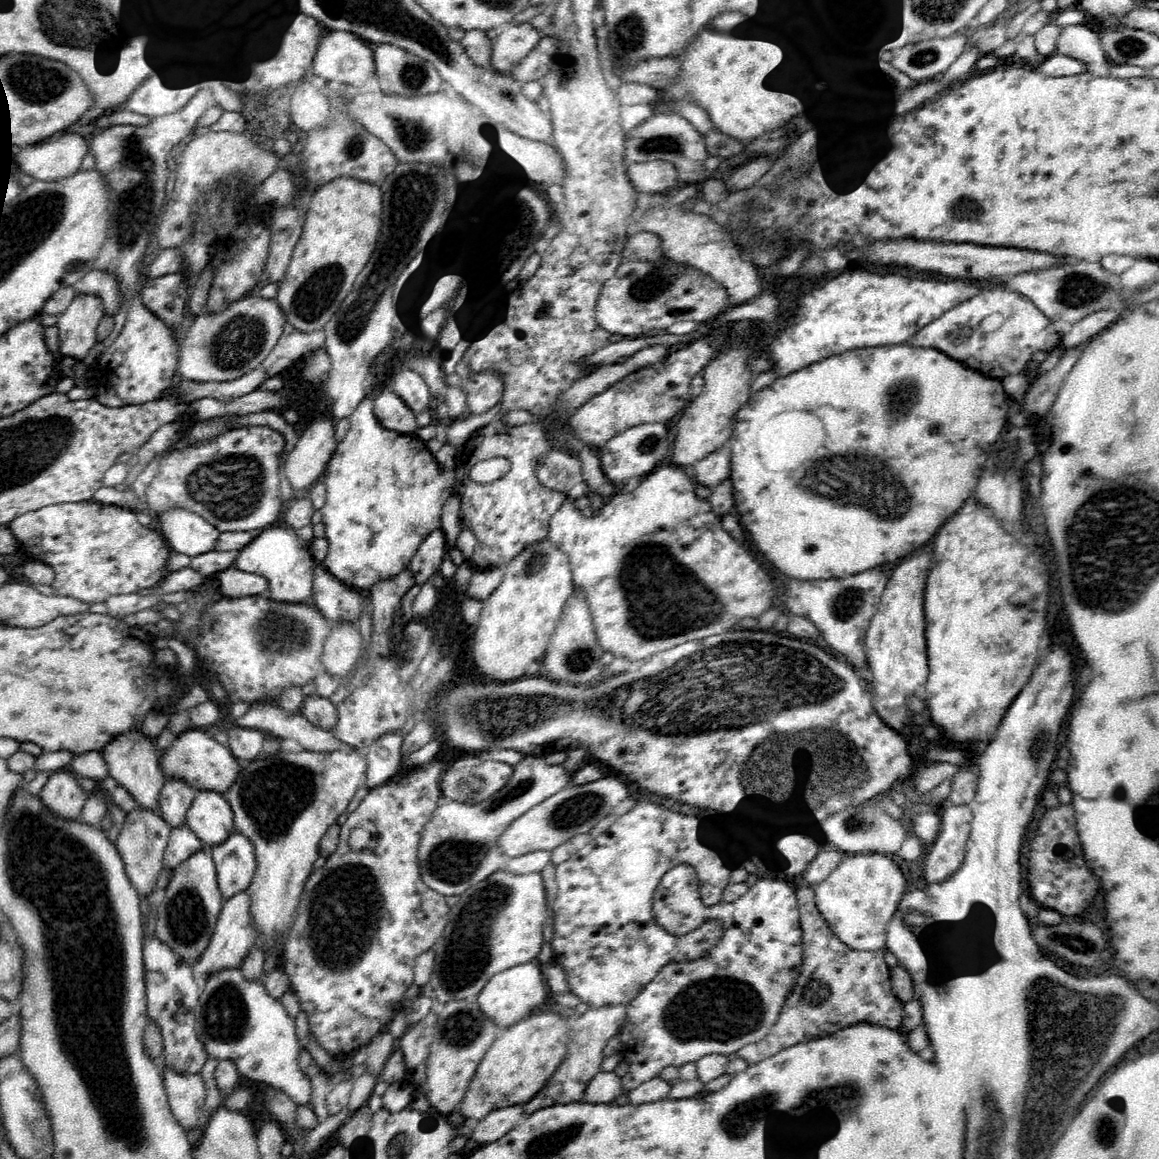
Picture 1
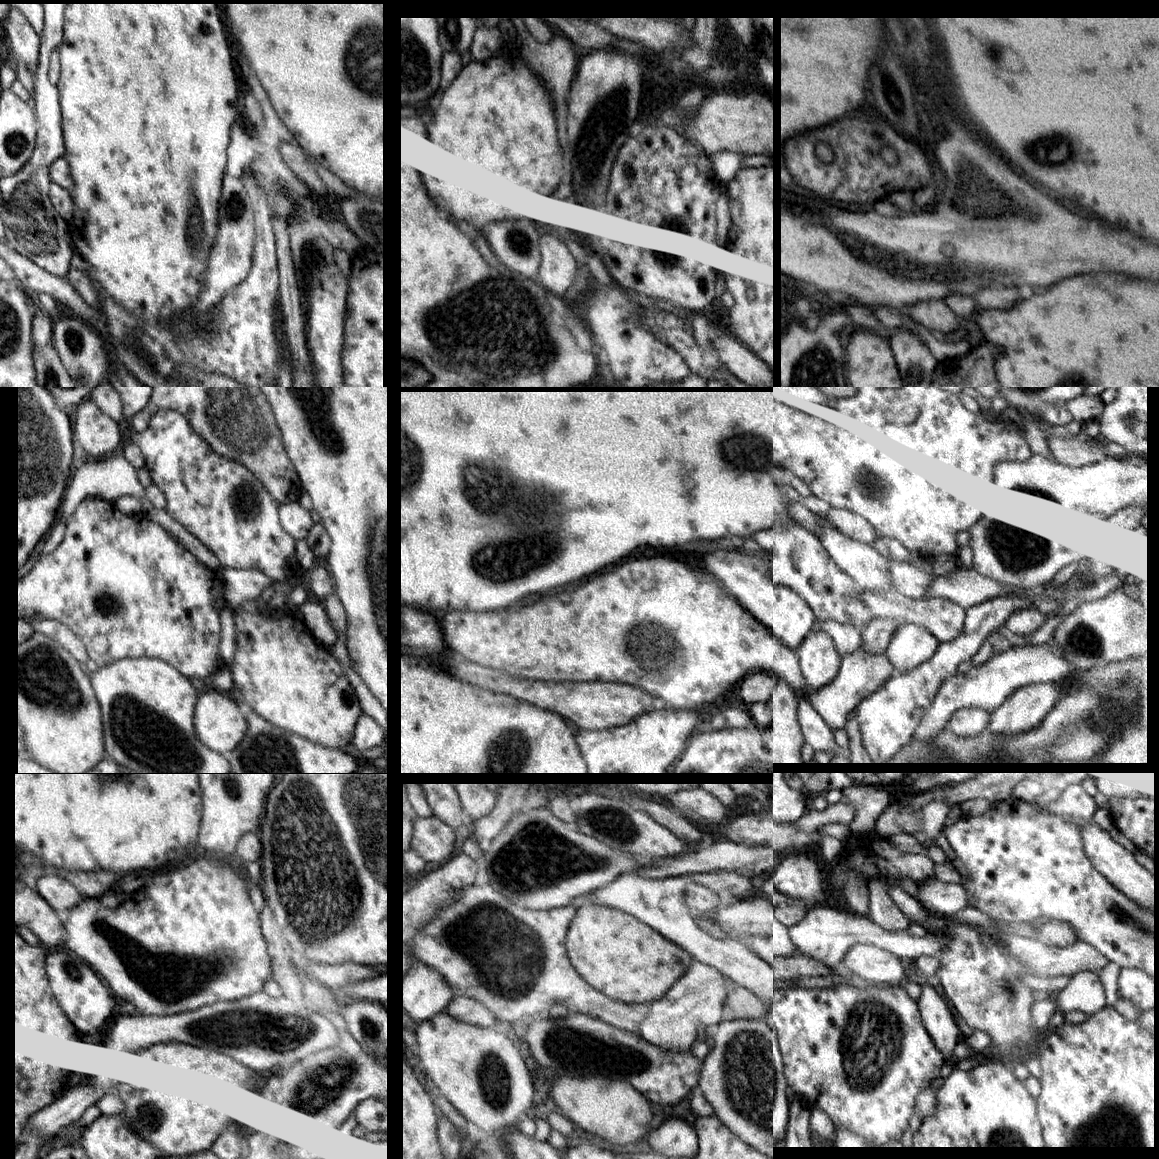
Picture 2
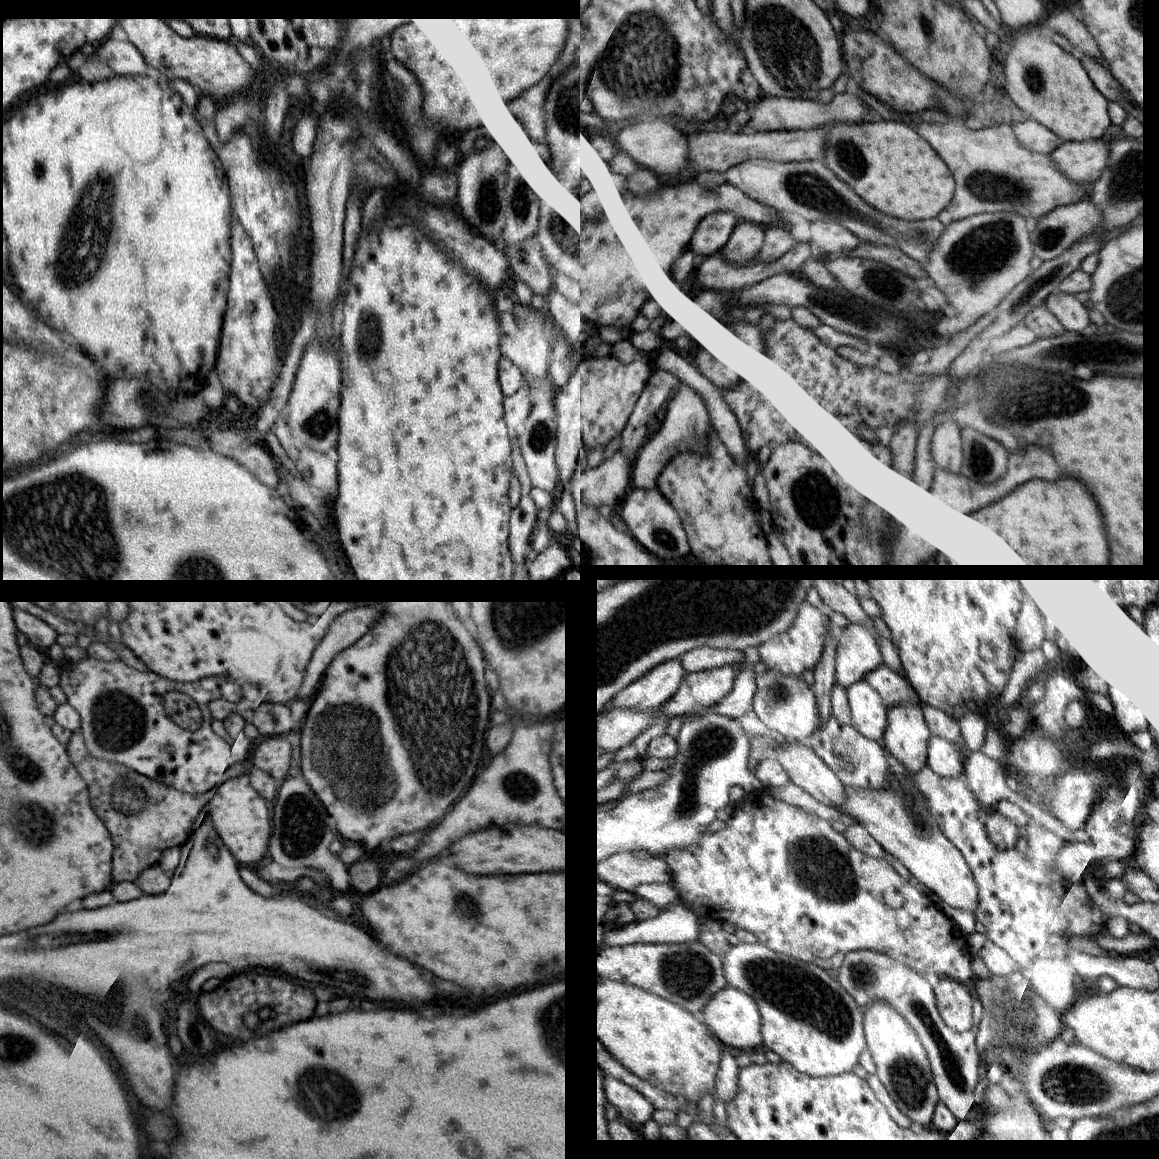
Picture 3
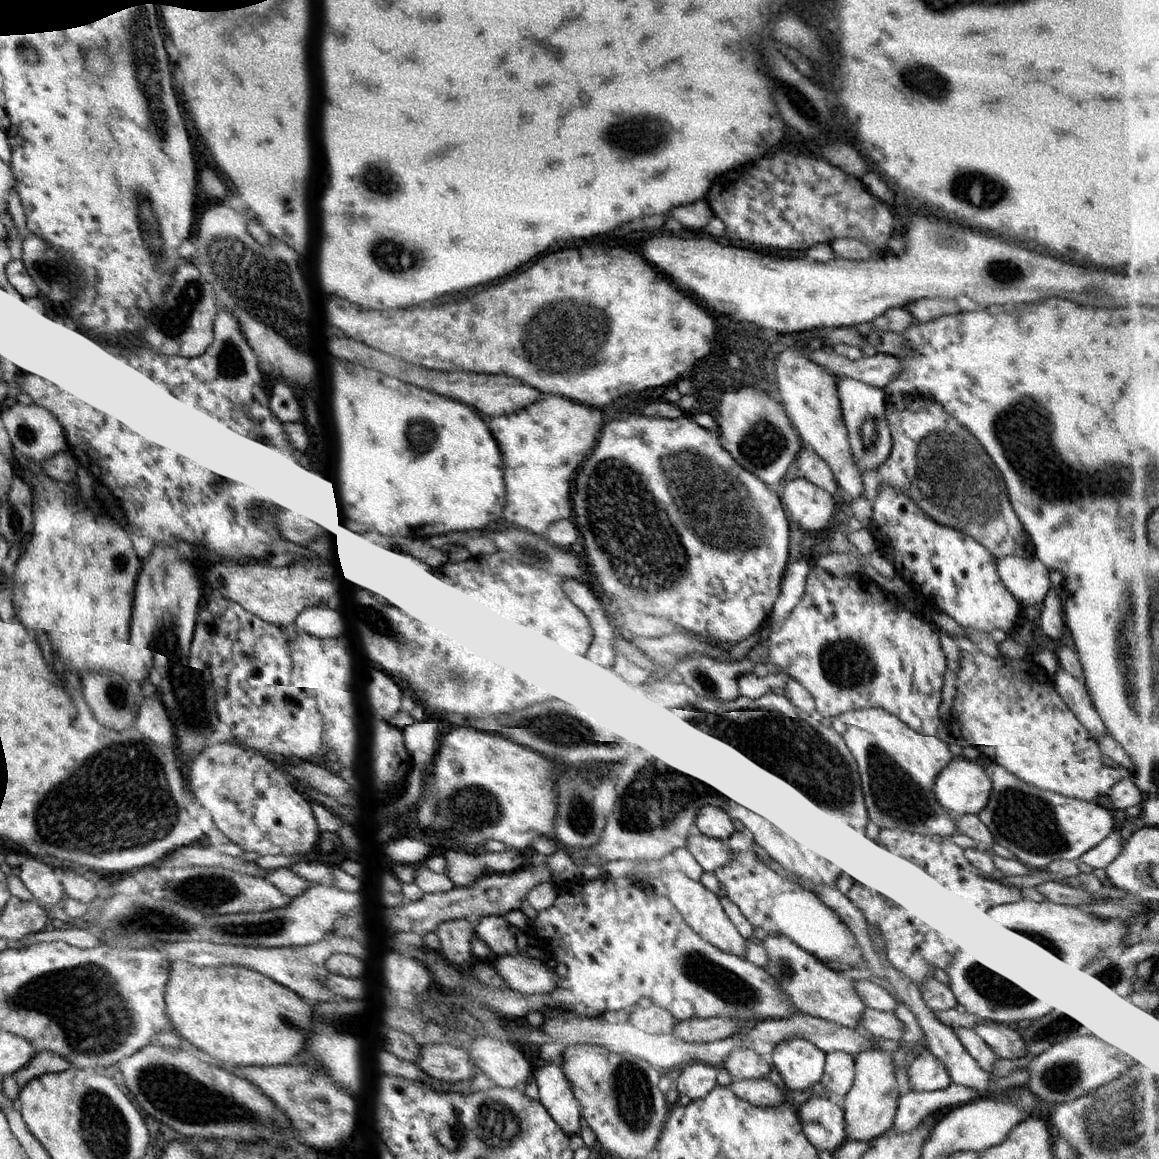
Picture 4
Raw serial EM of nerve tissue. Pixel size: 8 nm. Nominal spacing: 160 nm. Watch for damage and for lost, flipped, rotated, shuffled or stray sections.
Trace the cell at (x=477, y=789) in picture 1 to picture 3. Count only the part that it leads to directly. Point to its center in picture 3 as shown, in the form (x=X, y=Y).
(x=954, y=1003)

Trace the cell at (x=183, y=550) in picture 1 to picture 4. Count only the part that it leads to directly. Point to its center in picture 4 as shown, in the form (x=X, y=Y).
(x=556, y=1096)

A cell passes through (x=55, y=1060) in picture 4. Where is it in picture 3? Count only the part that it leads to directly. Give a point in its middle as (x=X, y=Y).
(x=1038, y=139)

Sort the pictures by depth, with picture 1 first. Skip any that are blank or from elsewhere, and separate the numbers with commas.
1, 3, 2, 4

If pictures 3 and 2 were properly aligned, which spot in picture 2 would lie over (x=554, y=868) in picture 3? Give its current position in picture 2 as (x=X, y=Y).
(x=577, y=691)

